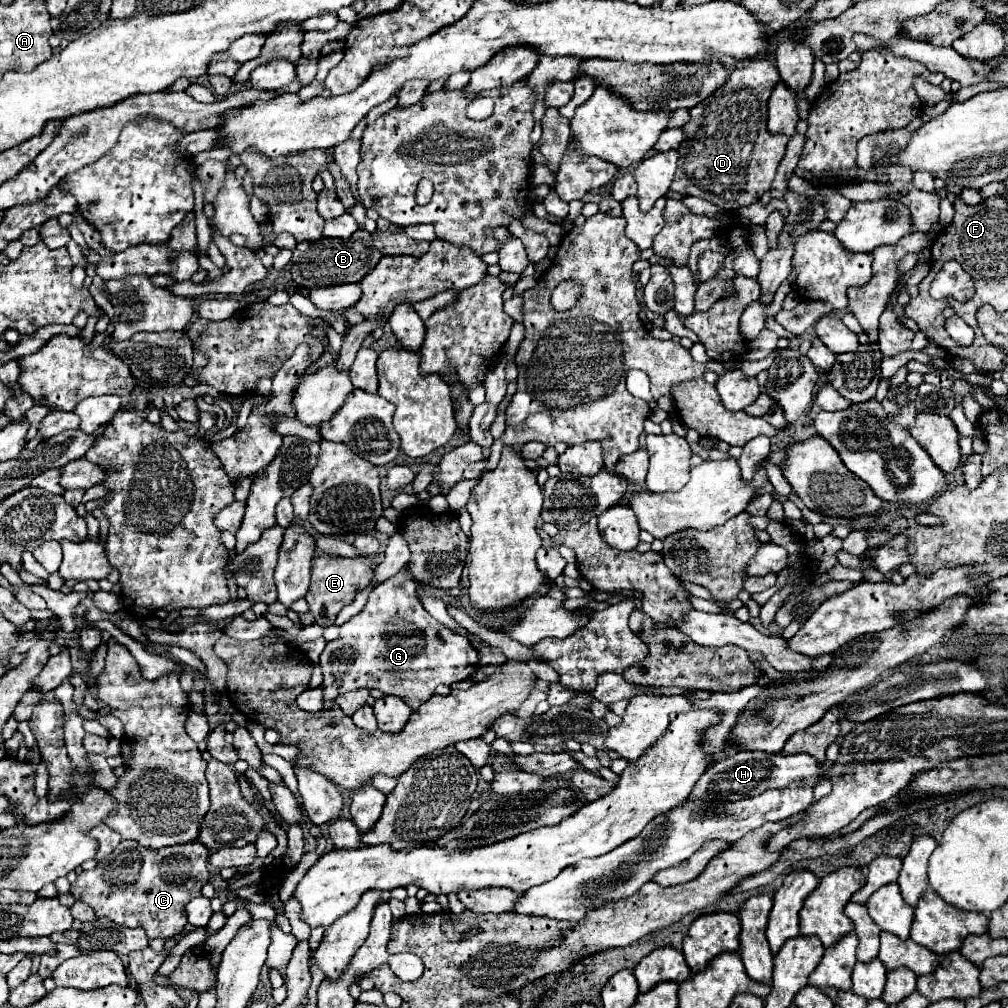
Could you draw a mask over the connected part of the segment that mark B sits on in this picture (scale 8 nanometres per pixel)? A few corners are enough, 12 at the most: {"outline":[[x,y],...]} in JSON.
{"outline":[[371,233],[297,243],[299,287],[359,283],[383,255]]}

